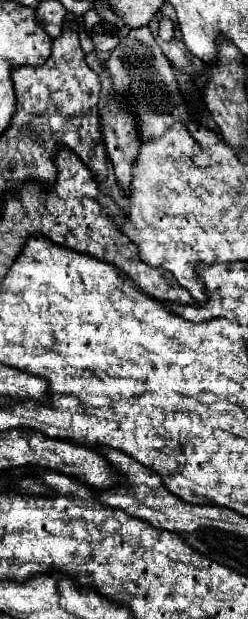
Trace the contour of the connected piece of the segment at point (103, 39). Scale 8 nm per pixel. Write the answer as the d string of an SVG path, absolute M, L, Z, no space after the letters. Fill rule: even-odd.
M99 34L92 38L95 48L100 51L112 51L119 43L119 37L116 35Z

